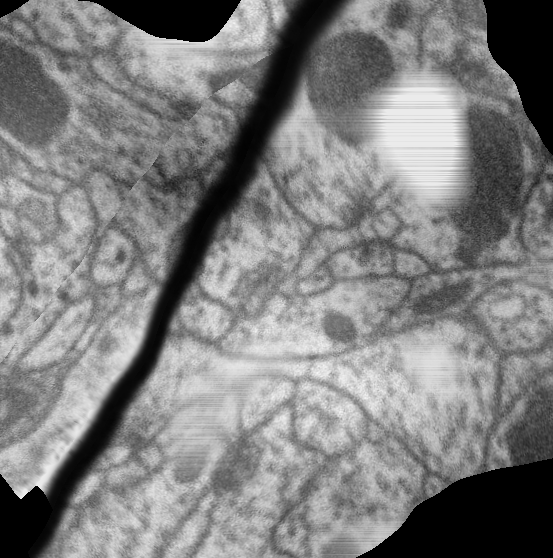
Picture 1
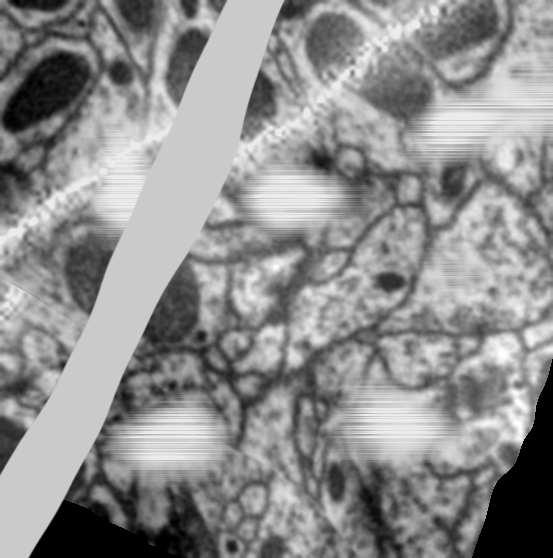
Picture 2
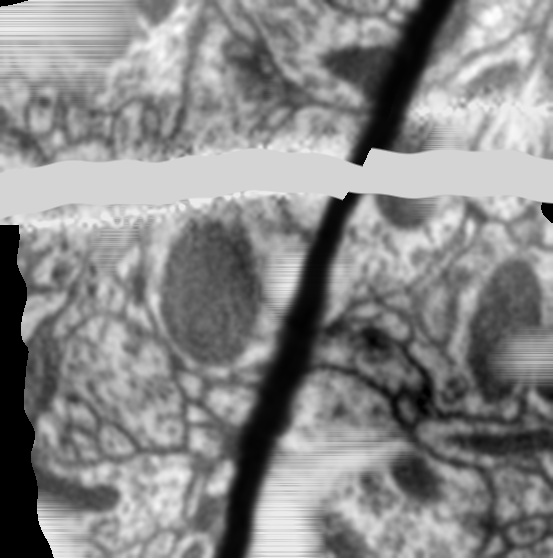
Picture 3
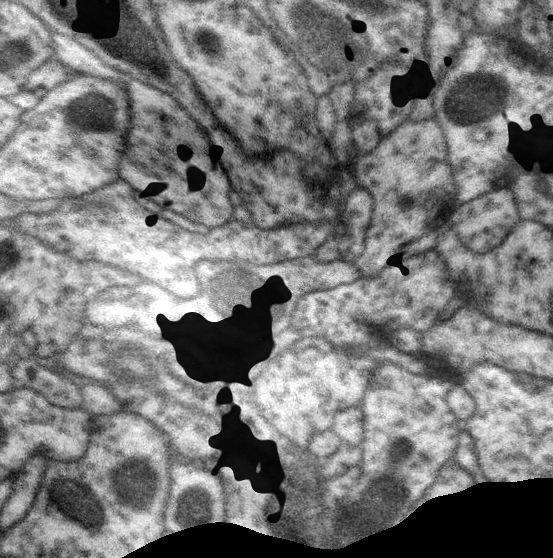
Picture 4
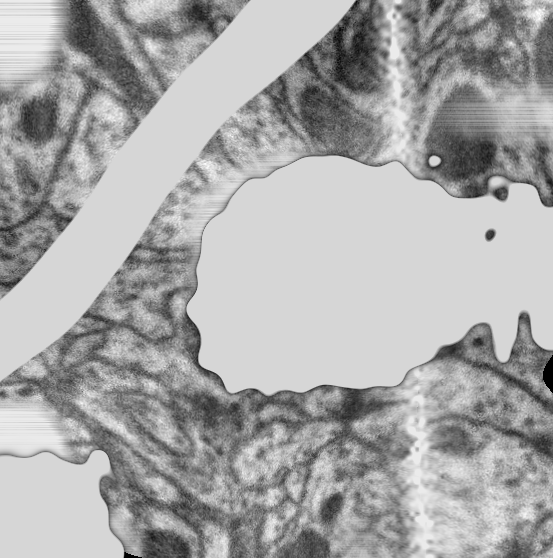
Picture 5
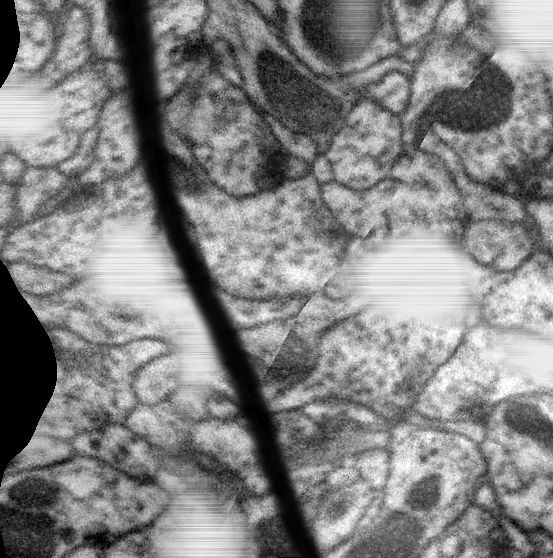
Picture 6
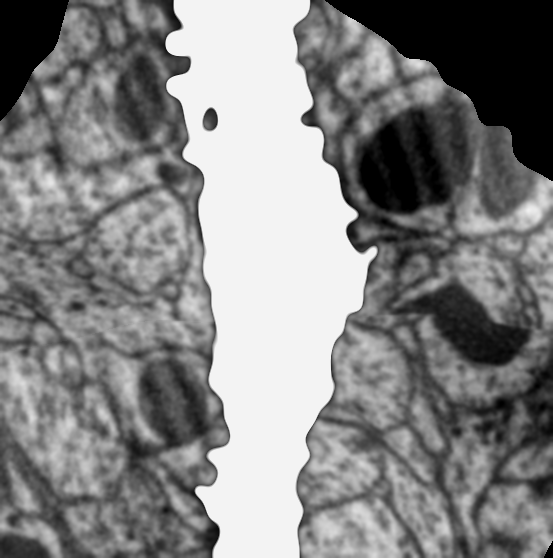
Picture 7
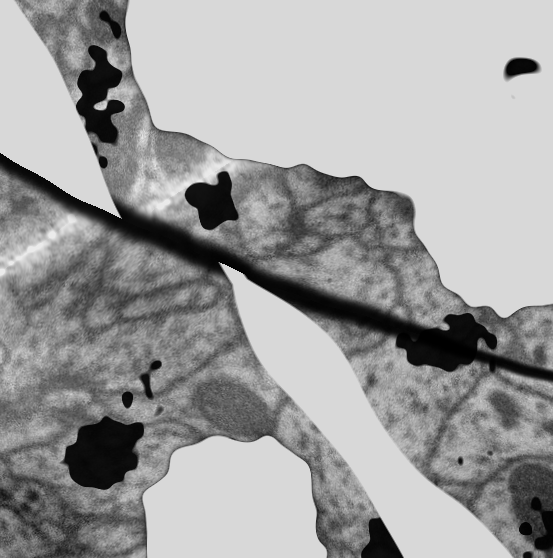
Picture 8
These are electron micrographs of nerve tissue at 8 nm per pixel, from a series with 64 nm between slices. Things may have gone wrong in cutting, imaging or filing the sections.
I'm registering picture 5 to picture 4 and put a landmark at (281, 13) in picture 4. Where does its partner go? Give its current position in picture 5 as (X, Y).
(301, 102)

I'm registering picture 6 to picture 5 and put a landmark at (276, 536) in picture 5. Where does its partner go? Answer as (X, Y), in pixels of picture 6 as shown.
(350, 518)

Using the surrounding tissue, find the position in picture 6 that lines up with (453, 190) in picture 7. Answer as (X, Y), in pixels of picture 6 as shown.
(383, 11)

